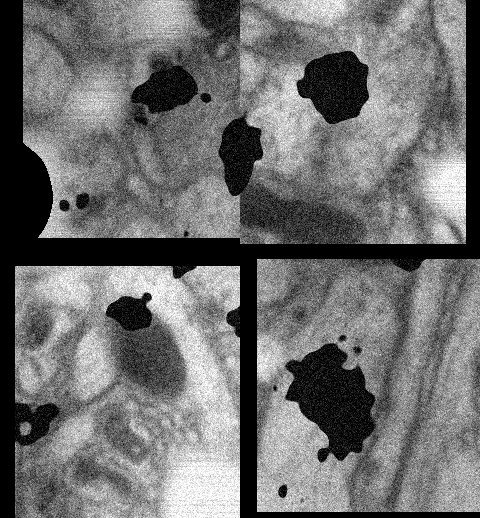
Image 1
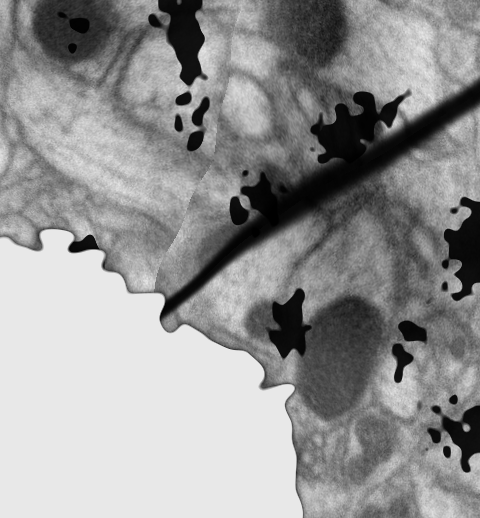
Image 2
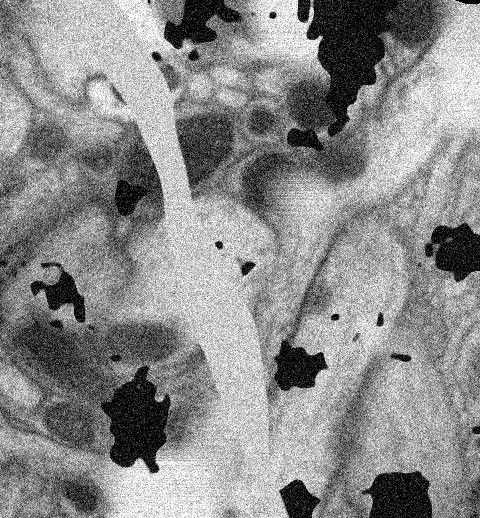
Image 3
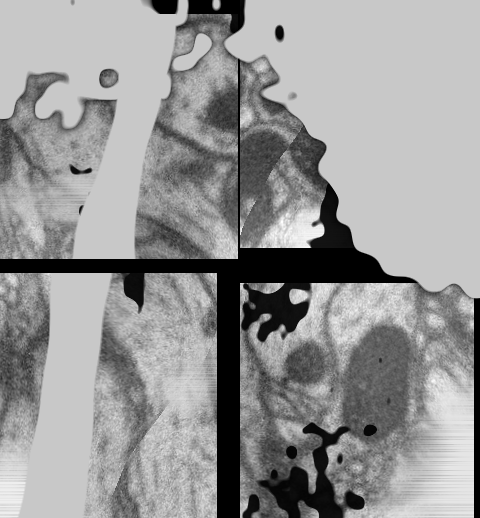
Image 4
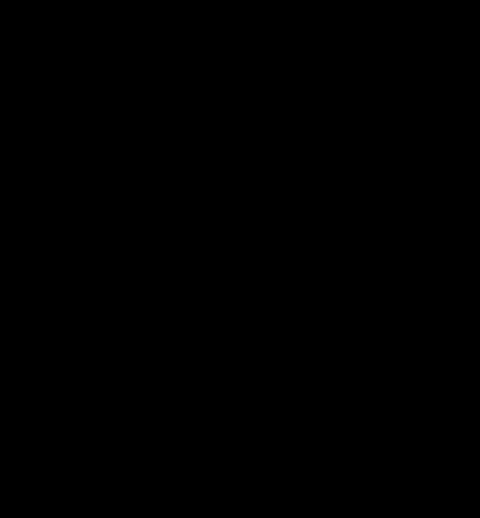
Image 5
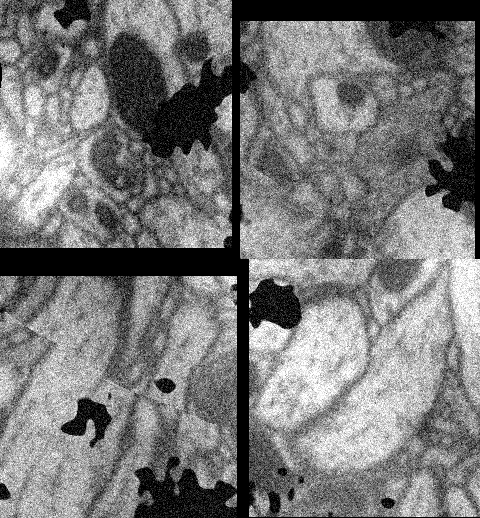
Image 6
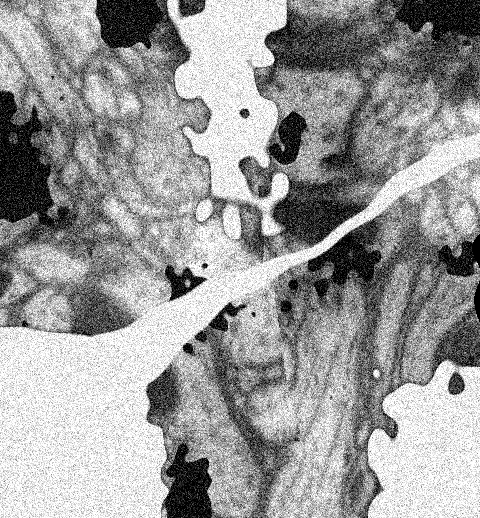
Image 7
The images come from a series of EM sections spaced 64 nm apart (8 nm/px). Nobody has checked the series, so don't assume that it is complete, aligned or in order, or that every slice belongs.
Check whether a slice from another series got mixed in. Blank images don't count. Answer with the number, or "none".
none

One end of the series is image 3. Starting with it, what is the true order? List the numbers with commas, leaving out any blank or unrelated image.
3, 4, 2, 6, 1, 7

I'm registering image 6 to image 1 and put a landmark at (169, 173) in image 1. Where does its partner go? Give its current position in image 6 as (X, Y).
(382, 193)

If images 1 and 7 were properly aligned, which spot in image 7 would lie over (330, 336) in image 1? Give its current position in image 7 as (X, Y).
(318, 341)

